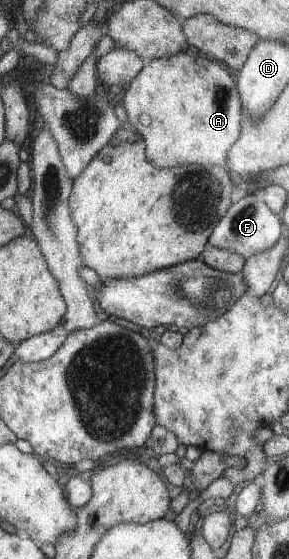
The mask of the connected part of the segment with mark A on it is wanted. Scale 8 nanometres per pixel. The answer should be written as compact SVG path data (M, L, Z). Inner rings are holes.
M194 49L192 51L181 50L179 53L166 58L145 60L140 72L128 83L128 89L125 90L121 106L126 111L128 123L136 129L137 133L146 143L146 159L152 166L156 168L178 168L182 165L195 164L204 168L223 168L227 163L229 150L239 140L241 133L241 119L244 116L242 113L242 103L238 99L238 95L239 93L236 93L236 89L234 89L234 81L228 75L226 69L222 69L218 63L214 63L214 60L206 59L206 56L202 57L199 51L194 51Z

